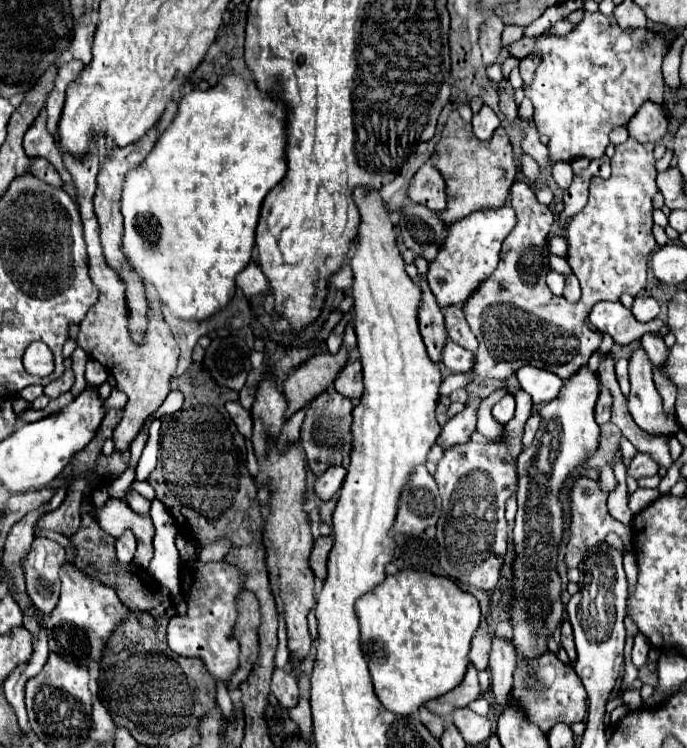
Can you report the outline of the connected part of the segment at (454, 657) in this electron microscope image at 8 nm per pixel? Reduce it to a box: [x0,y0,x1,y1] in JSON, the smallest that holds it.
[355,568,479,716]

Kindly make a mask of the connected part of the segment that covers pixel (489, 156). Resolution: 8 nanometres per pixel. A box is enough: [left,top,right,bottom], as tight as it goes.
[431,110,517,228]

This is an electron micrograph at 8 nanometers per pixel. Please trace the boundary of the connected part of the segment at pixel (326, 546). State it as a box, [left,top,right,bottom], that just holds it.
[309,536,333,580]

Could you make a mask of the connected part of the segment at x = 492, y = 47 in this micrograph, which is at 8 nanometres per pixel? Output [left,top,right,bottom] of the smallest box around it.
[479,16,503,66]

